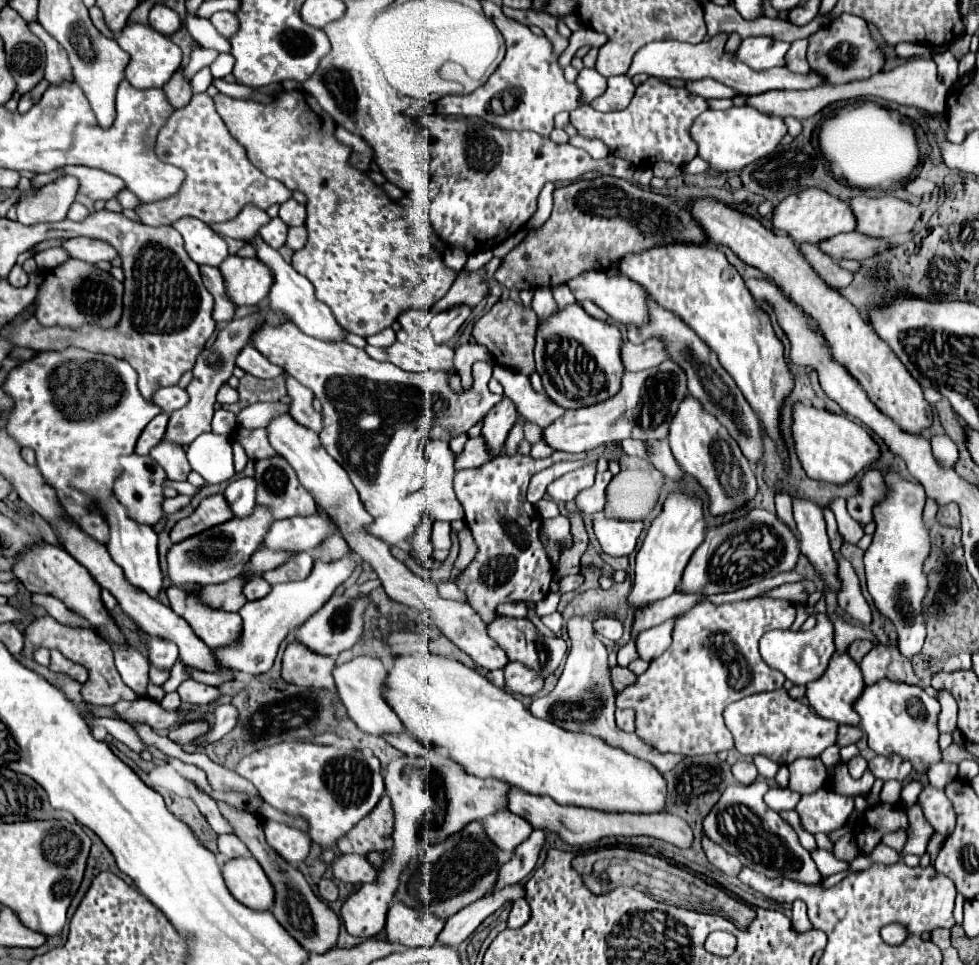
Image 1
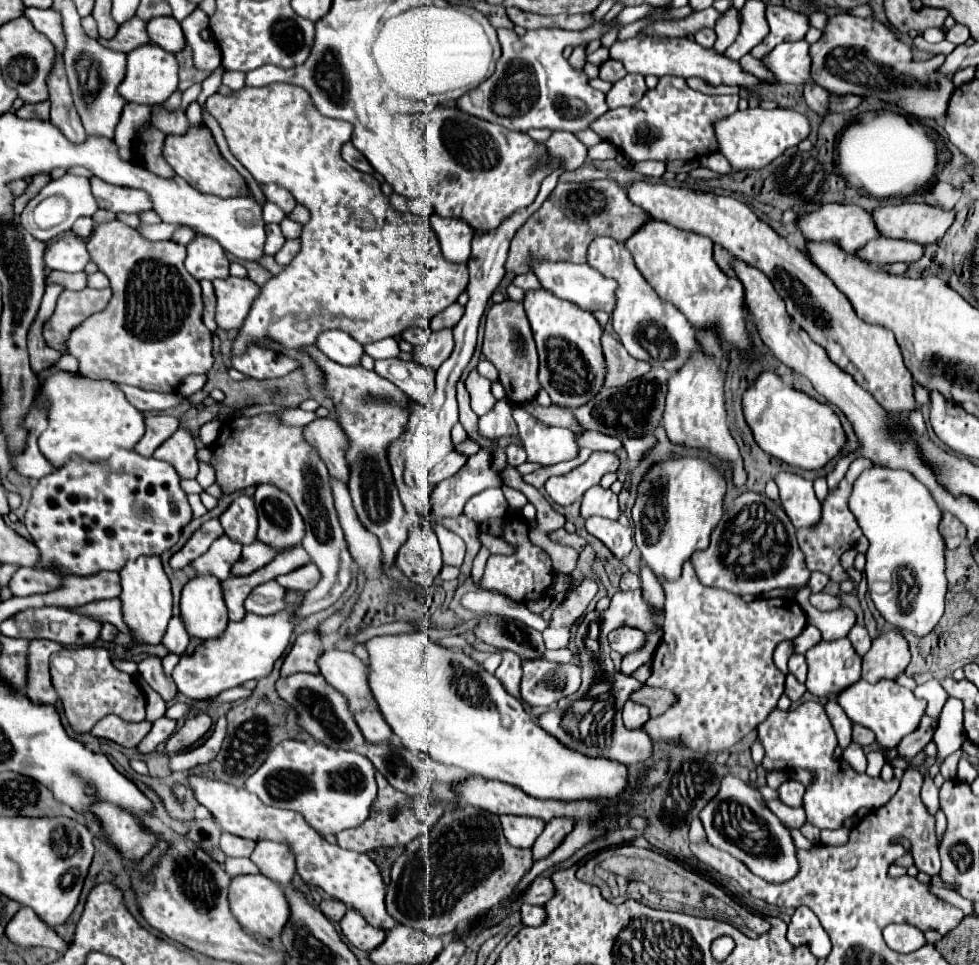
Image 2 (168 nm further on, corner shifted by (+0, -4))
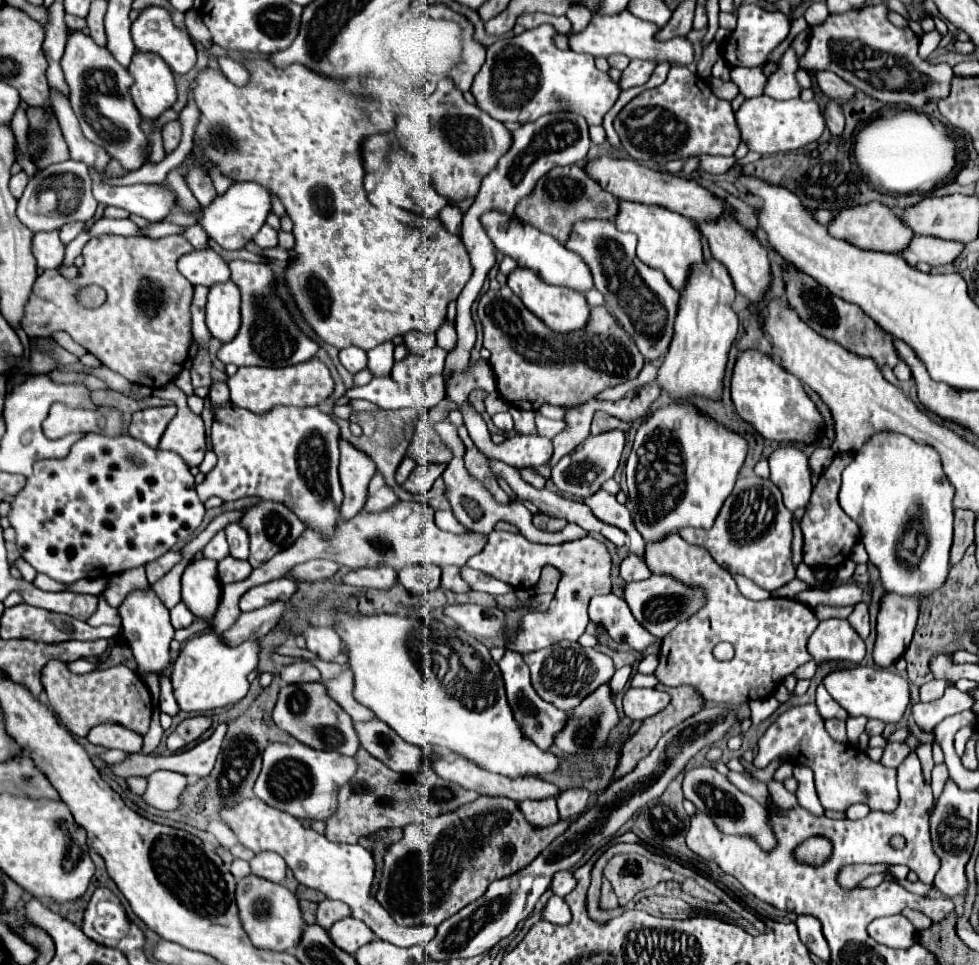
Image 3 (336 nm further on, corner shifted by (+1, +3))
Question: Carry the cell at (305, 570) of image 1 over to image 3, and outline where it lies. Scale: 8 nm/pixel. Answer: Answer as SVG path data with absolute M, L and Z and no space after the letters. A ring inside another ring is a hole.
M316 559L316 561L306 561L300 563L298 567L294 567L290 573L298 579L306 579L306 581L322 581L322 579L330 579L338 573L340 565L332 563L332 561L324 561L324 559Z

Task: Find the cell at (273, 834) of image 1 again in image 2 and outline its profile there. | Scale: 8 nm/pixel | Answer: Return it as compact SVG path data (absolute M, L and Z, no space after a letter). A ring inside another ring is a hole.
M259 842L251 854L251 860L259 866L261 874L279 882L281 886L289 884L295 874L295 854L291 854L291 846L285 842Z

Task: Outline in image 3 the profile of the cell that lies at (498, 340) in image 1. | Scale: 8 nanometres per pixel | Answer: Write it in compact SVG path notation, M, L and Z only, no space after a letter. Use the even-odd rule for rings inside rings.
M504 285L498 291L488 289L478 301L478 319L484 331L484 347L494 357L494 373L496 373L496 387L498 393L512 405L524 411L538 411L540 405L580 405L594 399L608 387L616 387L626 379L634 379L640 369L644 367L644 359L634 347L634 339L618 327L618 321L606 311L606 307L590 309L590 319L582 331L574 331L574 335L558 335L550 331L526 305Z

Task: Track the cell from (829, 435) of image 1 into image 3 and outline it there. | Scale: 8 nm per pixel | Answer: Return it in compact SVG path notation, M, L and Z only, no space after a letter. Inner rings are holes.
M750 349L736 355L730 379L730 397L738 415L770 441L812 443L820 433L822 415L804 393L800 381L774 363L766 353Z

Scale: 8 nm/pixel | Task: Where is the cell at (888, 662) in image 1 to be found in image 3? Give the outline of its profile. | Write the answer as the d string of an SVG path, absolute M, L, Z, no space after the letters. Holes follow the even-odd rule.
M886 593L880 603L878 613L878 637L874 645L874 661L878 667L890 667L896 659L900 659L906 647L912 641L912 633L916 627L920 601L912 597L902 597L894 593Z

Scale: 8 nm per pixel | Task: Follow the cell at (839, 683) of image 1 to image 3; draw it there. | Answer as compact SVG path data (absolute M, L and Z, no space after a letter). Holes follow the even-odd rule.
M824 619L812 633L808 651L816 663L834 659L860 663L866 655L866 645L846 619Z

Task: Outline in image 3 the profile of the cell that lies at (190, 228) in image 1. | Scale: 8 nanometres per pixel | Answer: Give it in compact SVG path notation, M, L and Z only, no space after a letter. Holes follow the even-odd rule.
M210 247L192 251L178 261L178 271L192 283L212 287L230 279L228 263L224 263Z

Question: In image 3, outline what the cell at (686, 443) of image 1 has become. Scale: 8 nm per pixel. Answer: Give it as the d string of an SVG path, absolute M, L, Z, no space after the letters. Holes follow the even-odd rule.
M704 259L704 263L690 265L686 287L680 293L674 339L656 377L658 385L666 389L672 399L680 401L692 395L720 399L728 351L738 329L738 315L732 309L734 299L736 289L732 277L718 259Z

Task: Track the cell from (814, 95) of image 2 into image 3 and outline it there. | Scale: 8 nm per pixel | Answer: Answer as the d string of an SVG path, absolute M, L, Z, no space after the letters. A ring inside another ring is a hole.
M830 101L826 105L824 117L826 117L826 125L828 125L830 133L834 137L840 137L842 131L844 131L844 115L842 115L842 109L840 109L840 105L836 101Z

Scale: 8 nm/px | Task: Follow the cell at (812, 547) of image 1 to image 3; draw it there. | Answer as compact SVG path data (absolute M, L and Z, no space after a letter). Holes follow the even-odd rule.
M786 445L776 449L770 457L770 481L780 487L784 495L784 505L790 511L806 507L812 493L808 457L802 449Z

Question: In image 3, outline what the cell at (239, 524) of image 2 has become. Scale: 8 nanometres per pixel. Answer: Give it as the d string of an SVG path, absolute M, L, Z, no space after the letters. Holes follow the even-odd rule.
M240 521L230 523L226 529L226 537L228 537L228 545L230 545L230 557L234 559L248 559L248 533L240 527Z

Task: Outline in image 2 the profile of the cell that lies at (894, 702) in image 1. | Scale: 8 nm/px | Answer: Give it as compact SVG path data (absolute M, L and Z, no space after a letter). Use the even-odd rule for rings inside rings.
M859 680L841 692L837 702L851 722L861 724L875 732L875 740L883 752L889 752L893 744L901 742L903 736L915 732L927 708L925 700L919 700L909 688L899 686L895 680L879 680L875 684Z

